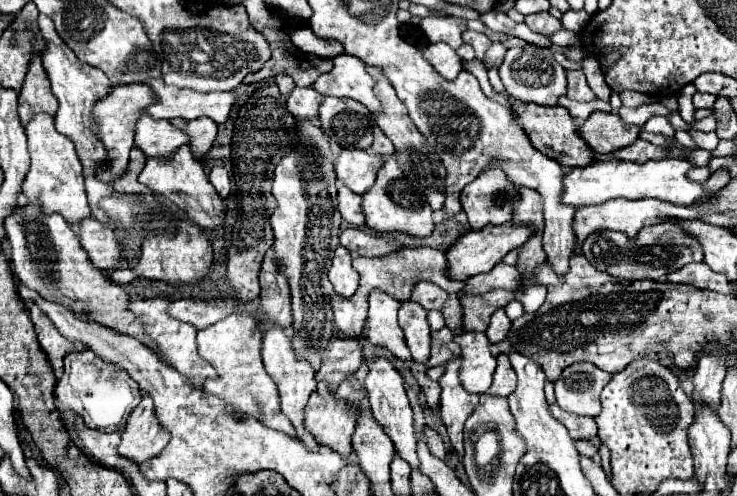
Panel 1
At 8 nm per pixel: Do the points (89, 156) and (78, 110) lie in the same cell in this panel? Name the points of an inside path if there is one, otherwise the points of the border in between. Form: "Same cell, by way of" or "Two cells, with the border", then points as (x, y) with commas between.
Same cell, by way of (85, 154)

